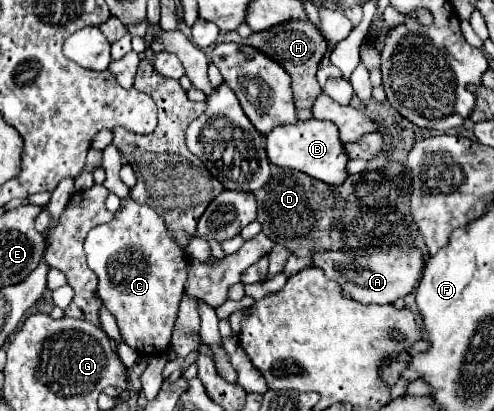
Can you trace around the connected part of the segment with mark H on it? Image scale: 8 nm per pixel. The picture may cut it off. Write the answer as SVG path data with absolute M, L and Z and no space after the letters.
M307 19L307 21L293 21L289 27L285 25L283 29L271 29L265 33L253 33L249 39L241 39L237 35L237 39L233 39L235 31L225 33L223 41L241 41L245 45L257 47L259 51L263 51L265 55L271 55L275 61L279 61L283 65L283 69L291 75L293 79L293 97L295 97L295 105L299 109L311 109L313 107L313 99L317 99L317 95L321 95L321 87L317 83L317 69L319 63L327 51L327 43L323 39L323 35L319 33L319 29Z

